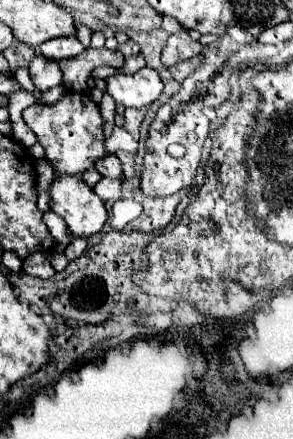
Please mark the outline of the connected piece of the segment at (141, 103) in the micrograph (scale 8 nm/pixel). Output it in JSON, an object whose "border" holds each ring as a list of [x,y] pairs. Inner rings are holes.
{"border":[[[144,67],[134,75],[112,75],[106,79],[108,87],[106,93],[114,97],[116,103],[122,103],[124,107],[150,107],[164,91],[164,83],[156,71]]]}

